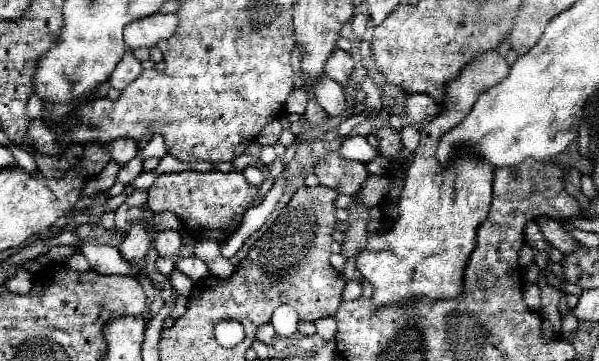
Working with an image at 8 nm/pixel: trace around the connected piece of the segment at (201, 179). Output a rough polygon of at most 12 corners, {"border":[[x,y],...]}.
{"border":[[240,172],[160,174],[152,212],[194,240],[226,238],[256,200]]}

